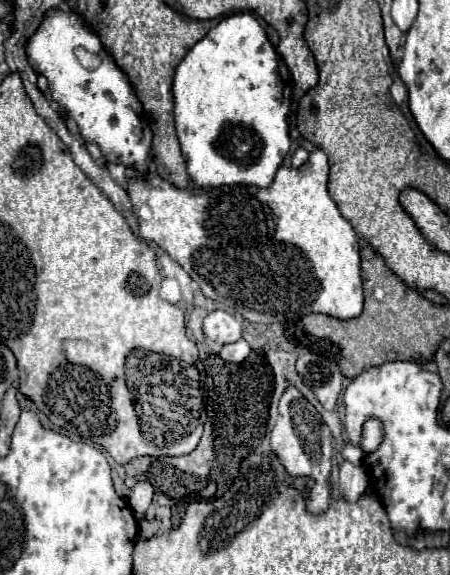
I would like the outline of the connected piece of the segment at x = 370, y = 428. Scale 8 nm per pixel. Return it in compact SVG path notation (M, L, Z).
M368 420L364 424L364 434L362 434L360 448L364 452L372 452L372 450L378 448L380 442L382 442L382 424L378 420Z

